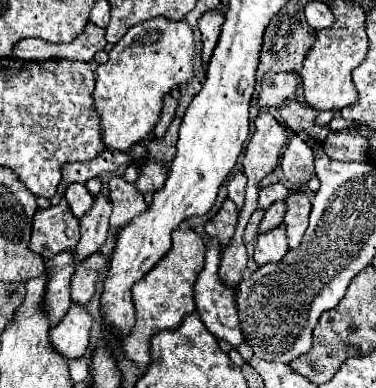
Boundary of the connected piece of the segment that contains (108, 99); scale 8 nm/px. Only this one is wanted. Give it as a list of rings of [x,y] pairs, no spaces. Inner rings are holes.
[[[159,16],[129,28],[127,34],[109,52],[109,62],[97,68],[93,96],[95,108],[101,116],[105,146],[127,152],[133,144],[141,142],[159,122],[163,96],[195,78],[193,60],[195,38],[187,20],[175,22]]]

